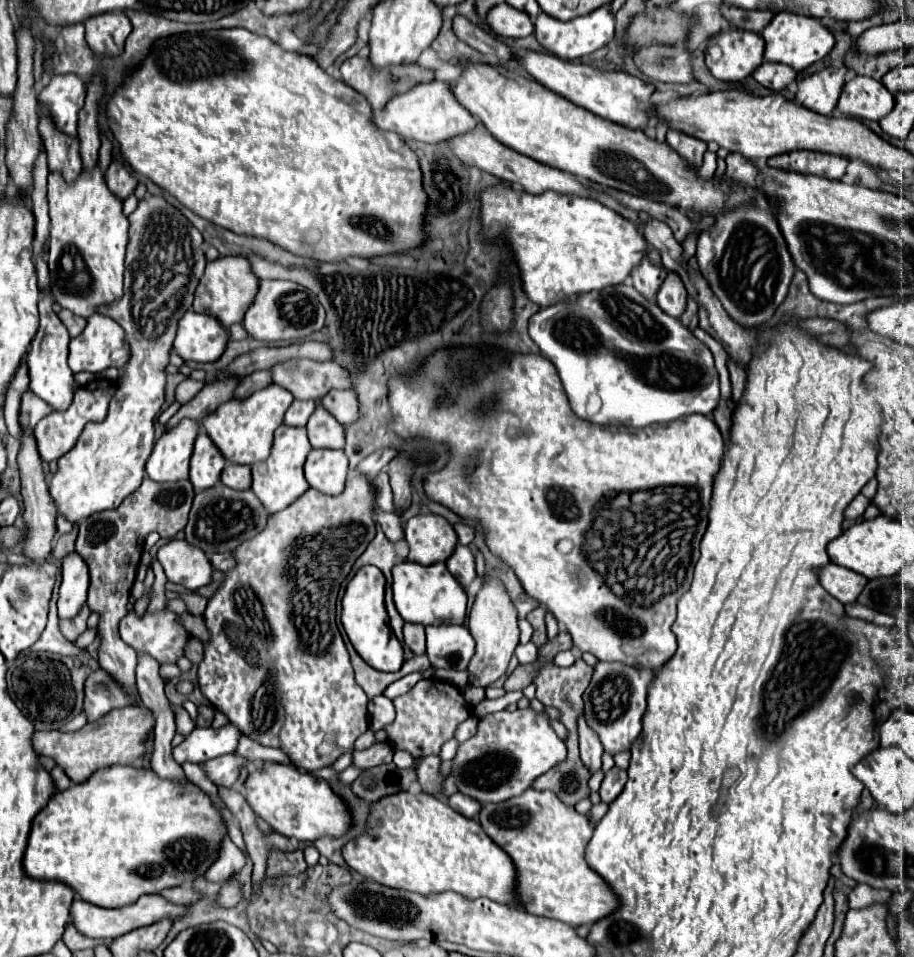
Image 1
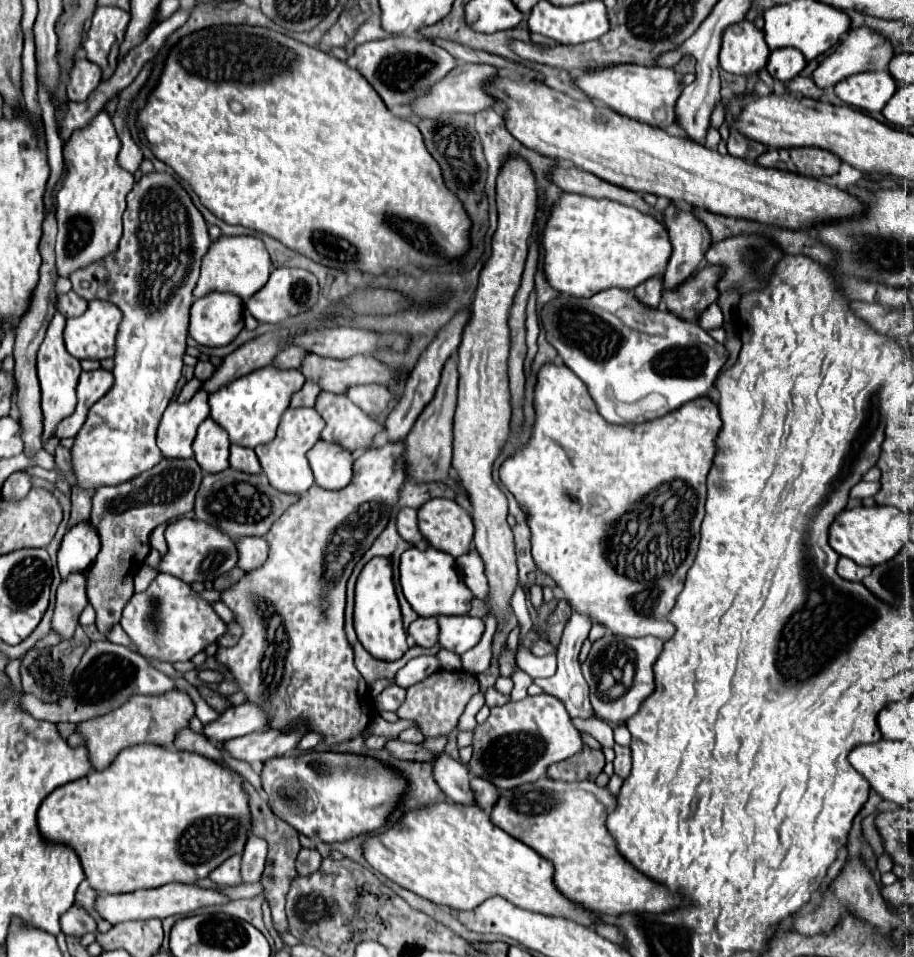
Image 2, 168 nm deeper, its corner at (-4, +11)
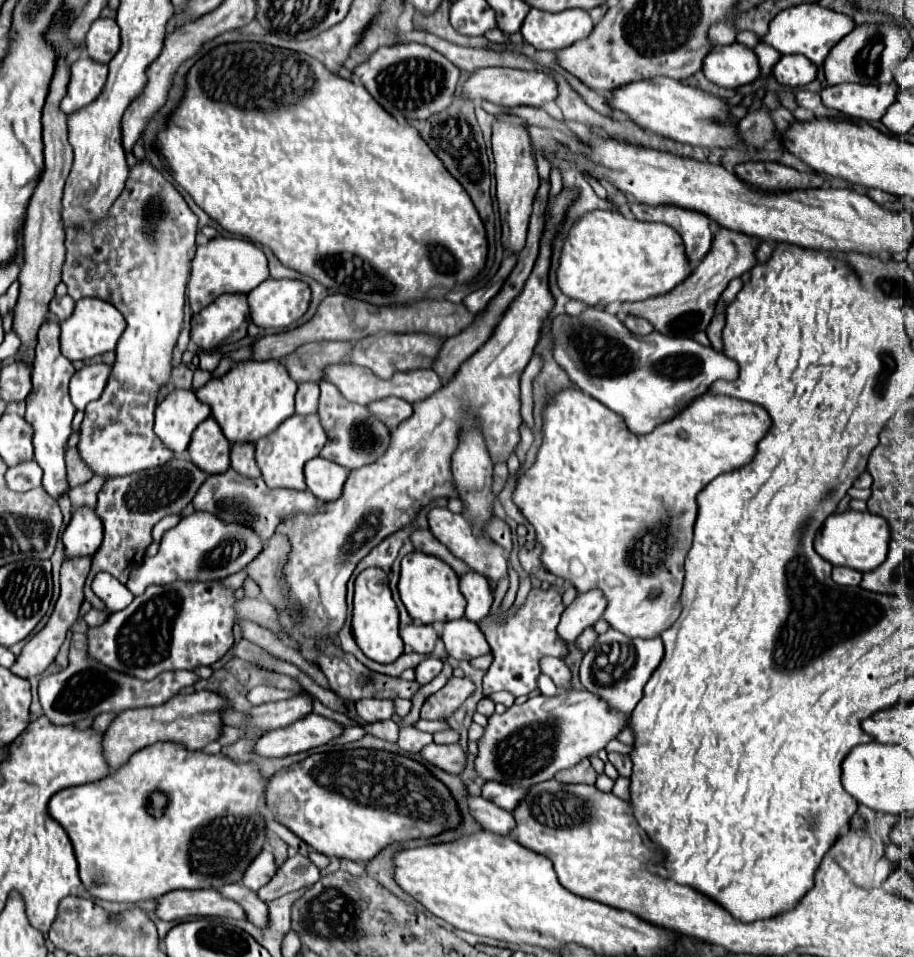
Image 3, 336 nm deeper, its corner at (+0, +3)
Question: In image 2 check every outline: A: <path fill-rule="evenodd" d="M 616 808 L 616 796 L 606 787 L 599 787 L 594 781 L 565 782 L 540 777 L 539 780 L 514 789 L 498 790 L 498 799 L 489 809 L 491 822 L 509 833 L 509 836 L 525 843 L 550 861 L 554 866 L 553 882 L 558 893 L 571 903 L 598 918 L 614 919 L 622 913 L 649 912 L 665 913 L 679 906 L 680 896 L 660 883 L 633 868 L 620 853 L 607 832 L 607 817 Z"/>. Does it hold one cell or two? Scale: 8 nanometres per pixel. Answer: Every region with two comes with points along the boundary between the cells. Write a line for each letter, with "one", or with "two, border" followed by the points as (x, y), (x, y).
A: one

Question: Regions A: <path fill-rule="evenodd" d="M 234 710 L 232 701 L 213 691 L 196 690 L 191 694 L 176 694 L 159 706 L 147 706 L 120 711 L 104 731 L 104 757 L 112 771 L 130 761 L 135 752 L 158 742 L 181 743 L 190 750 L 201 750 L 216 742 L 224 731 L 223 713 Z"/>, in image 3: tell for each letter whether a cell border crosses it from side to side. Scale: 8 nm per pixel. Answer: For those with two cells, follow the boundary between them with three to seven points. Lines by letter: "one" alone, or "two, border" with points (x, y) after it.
A: one

